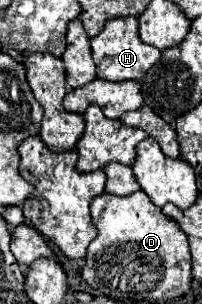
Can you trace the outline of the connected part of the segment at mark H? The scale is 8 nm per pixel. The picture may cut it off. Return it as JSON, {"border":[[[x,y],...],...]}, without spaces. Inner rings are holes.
{"border":[[[126,16],[126,18],[114,18],[104,24],[104,30],[90,40],[92,56],[96,62],[96,74],[102,80],[108,82],[122,82],[122,80],[140,80],[144,78],[146,70],[156,64],[160,58],[160,50],[154,46],[148,46],[138,36],[138,18]]]}

